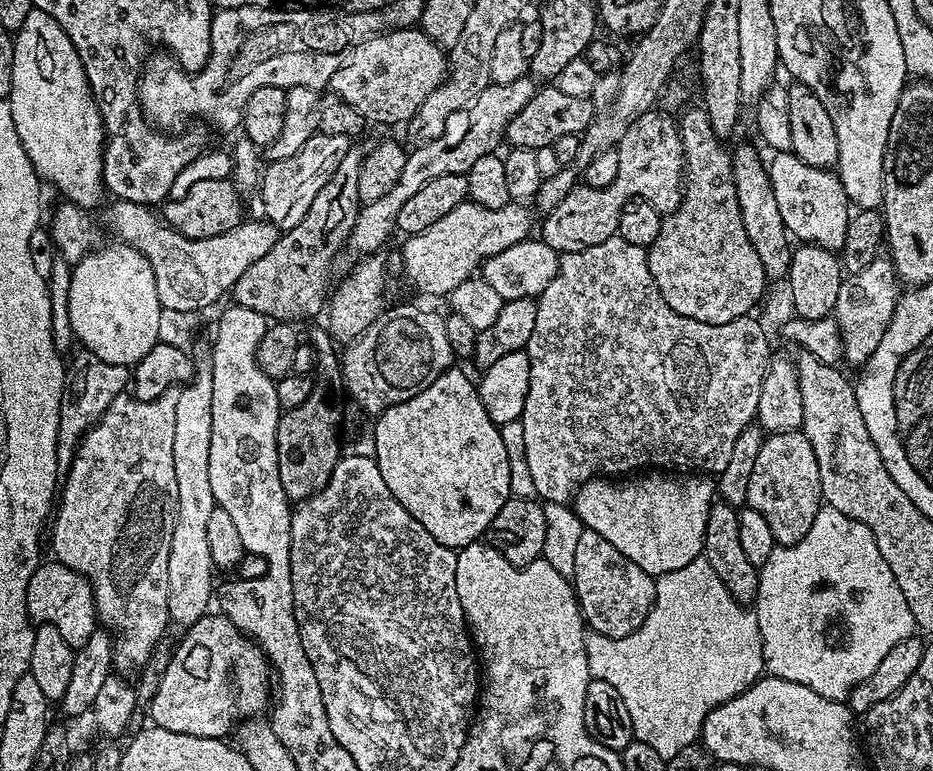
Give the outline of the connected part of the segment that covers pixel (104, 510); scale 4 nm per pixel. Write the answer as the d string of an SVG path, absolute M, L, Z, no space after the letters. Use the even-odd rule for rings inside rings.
M172 387L150 402L138 401L132 394L122 394L118 398L114 398L114 402L110 402L106 414L102 414L99 422L86 433L80 445L76 447L76 456L63 477L62 487L58 492L58 507L55 509L54 519L50 524L52 552L56 555L53 557L70 570L74 570L88 579L94 594L99 623L118 637L112 649L112 663L115 671L120 674L128 674L124 672L139 673L140 669L146 666L146 662L152 651L158 646L158 642L165 639L166 633L164 631L169 631L170 628L168 603L166 602L166 590L168 589L166 569L170 567L170 538L174 538L174 522L178 506L178 482L174 478L174 413L178 406L179 393L179 387Z

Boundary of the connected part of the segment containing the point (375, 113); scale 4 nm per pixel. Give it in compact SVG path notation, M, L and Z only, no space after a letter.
M419 27L393 28L391 32L380 32L377 36L365 36L341 55L338 70L332 75L330 92L354 106L369 125L403 125L447 75L445 49Z

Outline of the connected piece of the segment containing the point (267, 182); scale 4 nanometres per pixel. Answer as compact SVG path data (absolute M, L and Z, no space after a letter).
M317 134L298 150L298 154L290 154L290 158L271 161L263 169L262 183L259 185L260 200L264 203L263 219L273 224L280 232L288 232L302 218L306 218L306 210L310 210L310 202L314 202L318 190L326 186L330 174L338 170L338 162L346 158L346 150L350 143L347 136L325 136Z

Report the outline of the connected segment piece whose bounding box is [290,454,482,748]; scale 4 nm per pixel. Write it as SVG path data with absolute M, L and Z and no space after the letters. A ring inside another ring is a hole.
M347 454L341 455L340 461L334 466L334 474L330 474L330 482L322 486L319 492L307 500L299 501L292 514L292 529L290 530L290 582L294 586L294 604L300 604L304 612L316 612L324 624L328 624L328 632L336 636L336 644L360 664L360 668L368 668L372 676L380 676L380 680L398 680L398 678L422 678L422 684L430 686L430 696L448 696L452 700L452 748L461 748L464 739L468 737L470 721L478 707L478 697L482 687L482 676L478 671L478 656L474 651L474 641L466 627L462 602L458 602L458 586L456 585L456 552L442 546L390 494L386 482L382 479L382 470L378 470L373 457L356 457Z

